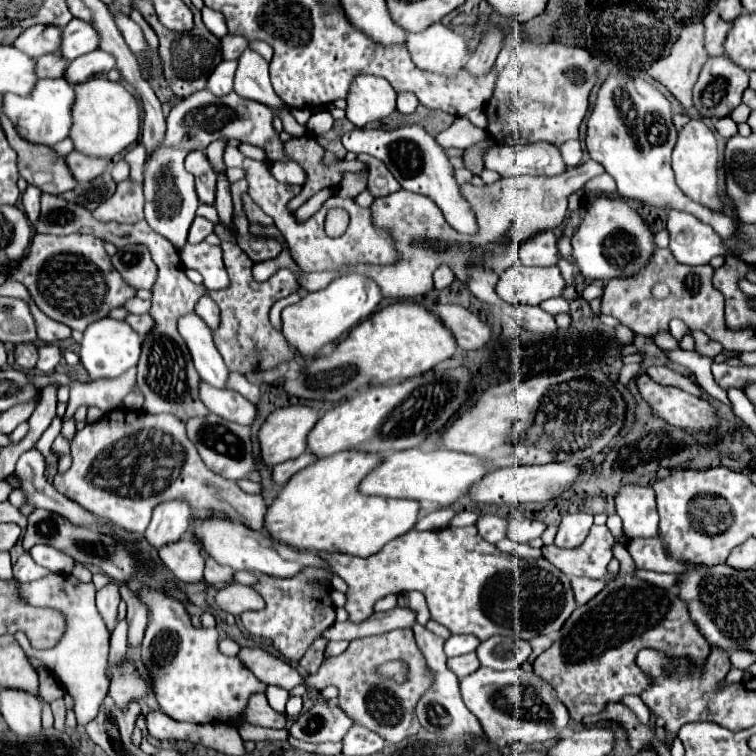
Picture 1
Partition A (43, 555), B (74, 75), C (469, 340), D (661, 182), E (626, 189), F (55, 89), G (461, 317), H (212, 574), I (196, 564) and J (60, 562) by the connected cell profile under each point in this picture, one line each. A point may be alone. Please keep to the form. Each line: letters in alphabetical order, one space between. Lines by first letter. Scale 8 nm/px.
A J
B
C G
D E
F
H
I

